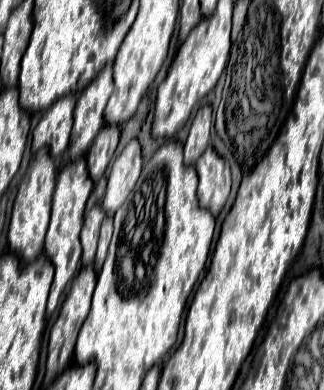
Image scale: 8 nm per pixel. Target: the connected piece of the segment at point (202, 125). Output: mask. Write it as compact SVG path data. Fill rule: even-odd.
M201 106L191 122L189 136L185 140L183 148L183 162L195 164L197 158L203 154L203 150L209 144L209 132L211 132L211 106Z

